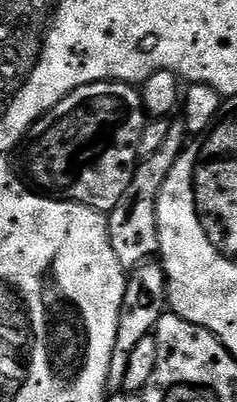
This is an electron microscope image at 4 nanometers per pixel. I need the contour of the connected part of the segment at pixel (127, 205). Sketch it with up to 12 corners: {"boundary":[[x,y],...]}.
{"boundary":[[184,123],[138,163],[107,213],[111,250],[132,270],[158,255],[157,199],[185,151]]}

